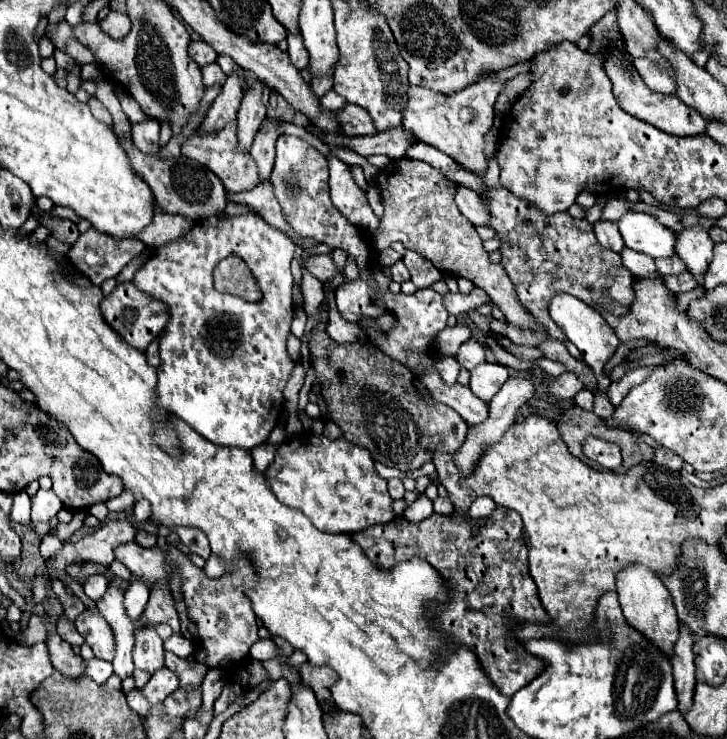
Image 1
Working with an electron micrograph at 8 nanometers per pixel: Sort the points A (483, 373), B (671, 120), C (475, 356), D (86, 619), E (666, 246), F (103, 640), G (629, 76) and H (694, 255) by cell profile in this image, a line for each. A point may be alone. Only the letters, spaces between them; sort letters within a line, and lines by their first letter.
A
B G
C
D F
E
H

